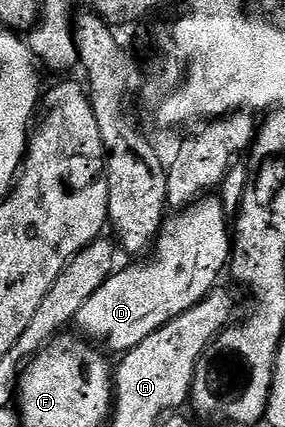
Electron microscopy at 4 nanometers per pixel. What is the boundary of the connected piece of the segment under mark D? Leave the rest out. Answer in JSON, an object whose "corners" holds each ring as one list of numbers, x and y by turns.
{"corners":[[216,195,201,197,185,209,173,212,165,220,150,253,152,261,137,260,140,261,137,265,128,265,125,269,117,268,112,276,104,280,102,287,98,287,98,291,94,291,90,299,86,299,82,311,78,311,74,322,75,328,80,328,79,332,85,338,96,343,105,341,116,352,116,355,123,355,129,349,138,347,142,339,154,335,154,331,158,331,178,315,190,311,190,307,194,307,202,298,217,288,219,281,216,280,219,279,223,269,225,272,229,268,231,256,230,217,224,212,220,197]]}

